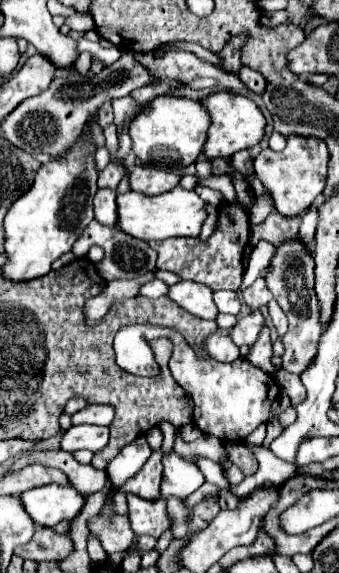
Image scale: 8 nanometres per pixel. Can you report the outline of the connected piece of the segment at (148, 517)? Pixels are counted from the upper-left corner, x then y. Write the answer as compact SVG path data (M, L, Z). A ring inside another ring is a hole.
M128 494L128 510L130 510L128 518L136 536L148 534L148 536L160 538L160 534L170 528L164 498L156 502L148 502L148 500L140 500L138 496Z

